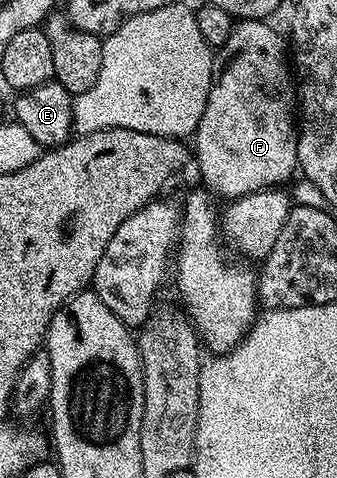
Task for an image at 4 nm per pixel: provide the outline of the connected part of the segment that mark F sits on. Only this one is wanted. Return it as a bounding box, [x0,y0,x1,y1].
[192,19,298,201]

